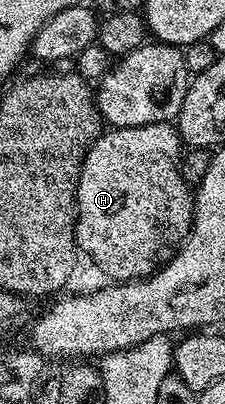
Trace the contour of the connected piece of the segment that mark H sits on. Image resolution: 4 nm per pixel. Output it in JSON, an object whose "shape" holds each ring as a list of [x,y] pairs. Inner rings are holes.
{"shape":[[[162,121],[161,123],[149,123],[141,127],[125,127],[117,129],[108,128],[99,134],[98,139],[91,145],[91,150],[85,155],[85,163],[81,167],[79,176],[79,186],[75,196],[75,243],[80,254],[88,253],[91,261],[100,269],[101,272],[115,283],[130,283],[140,281],[143,277],[150,277],[152,273],[162,269],[168,261],[175,255],[175,250],[182,245],[187,237],[195,219],[195,199],[192,186],[185,183],[185,179],[179,170],[181,160],[181,142],[179,139],[179,130],[174,124]]]}

